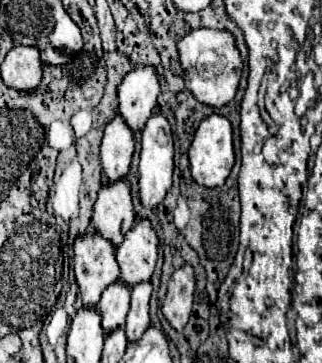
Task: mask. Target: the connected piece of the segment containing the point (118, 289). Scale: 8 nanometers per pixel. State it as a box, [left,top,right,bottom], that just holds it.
[99,280,131,332]

